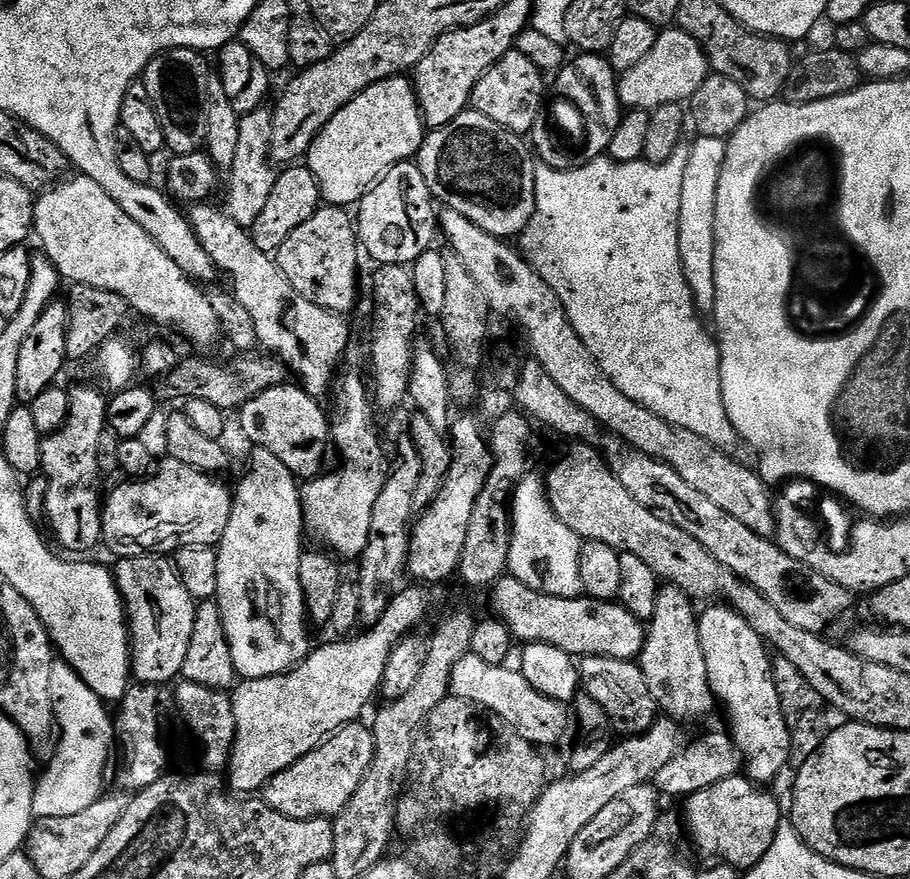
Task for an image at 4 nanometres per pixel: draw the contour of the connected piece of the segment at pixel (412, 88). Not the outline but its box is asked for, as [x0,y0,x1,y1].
[306,75,426,206]

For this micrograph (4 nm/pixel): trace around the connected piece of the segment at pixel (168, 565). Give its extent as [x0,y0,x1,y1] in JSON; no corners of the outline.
[115,552,197,685]

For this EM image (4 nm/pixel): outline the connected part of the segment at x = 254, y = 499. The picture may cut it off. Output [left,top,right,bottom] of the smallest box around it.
[214,447,310,680]

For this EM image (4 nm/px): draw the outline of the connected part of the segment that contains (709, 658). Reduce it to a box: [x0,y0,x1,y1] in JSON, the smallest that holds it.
[698,602,792,786]

